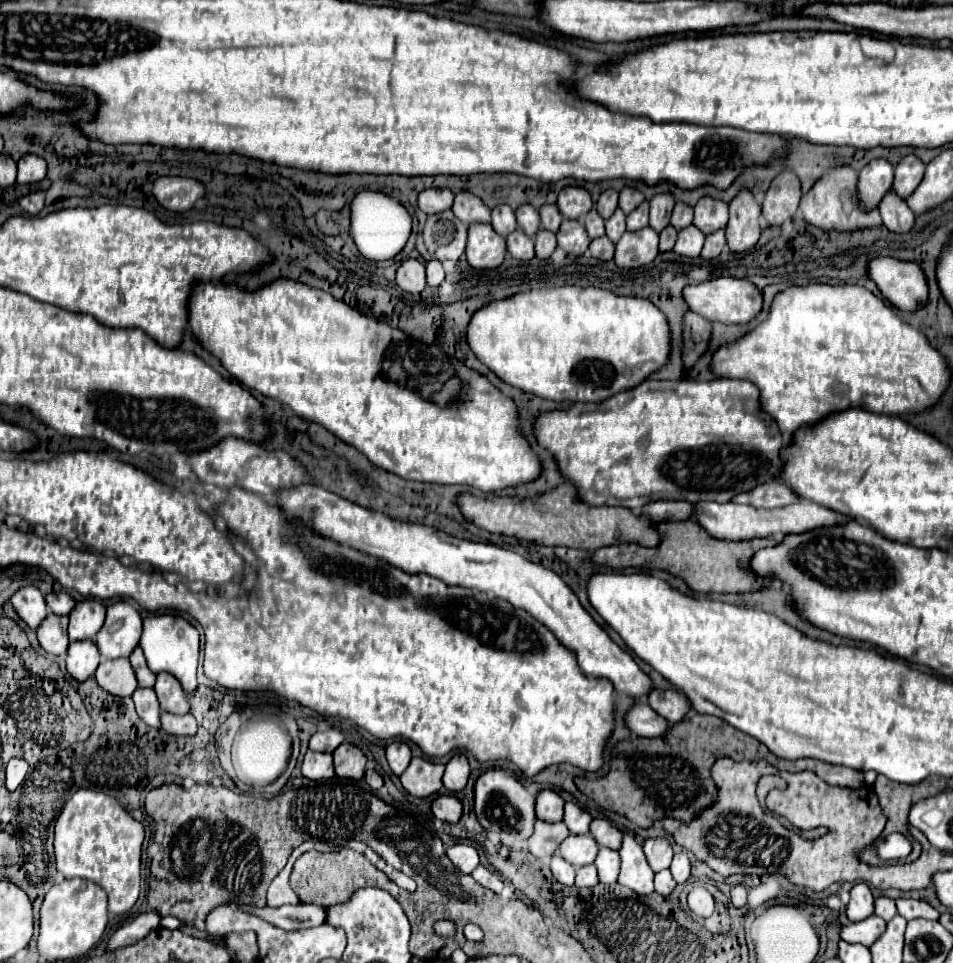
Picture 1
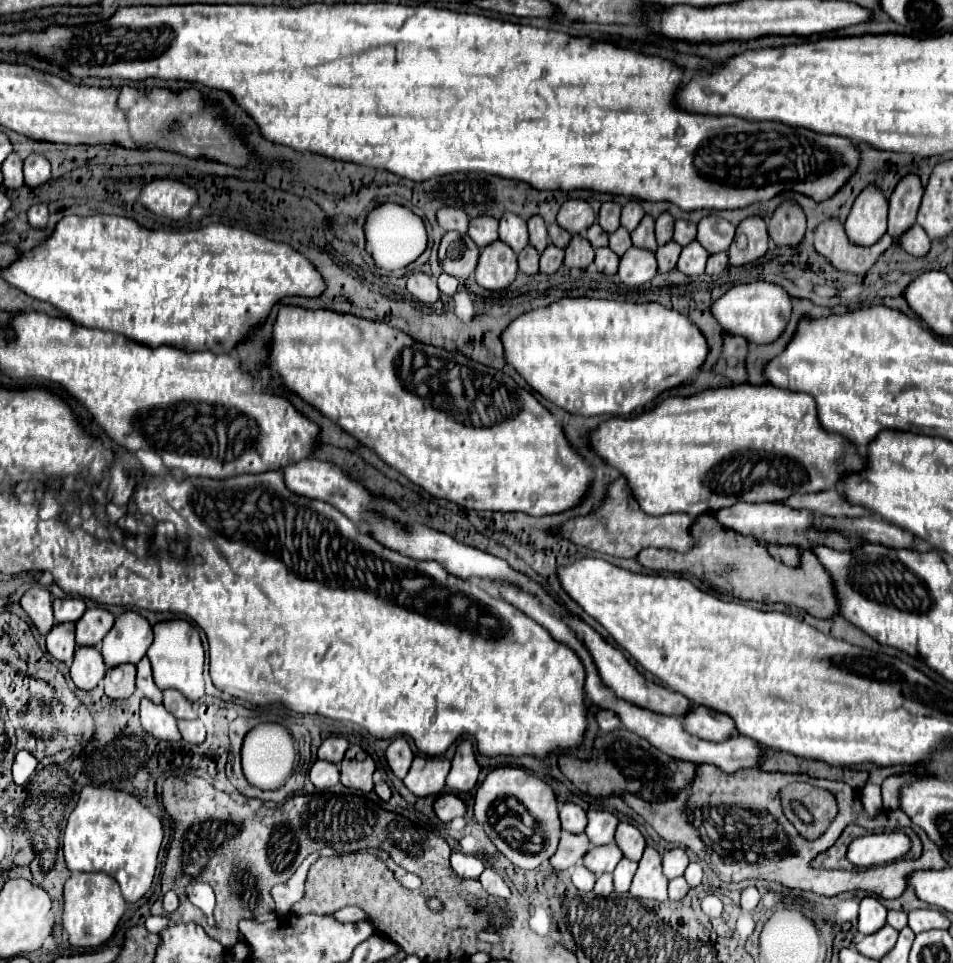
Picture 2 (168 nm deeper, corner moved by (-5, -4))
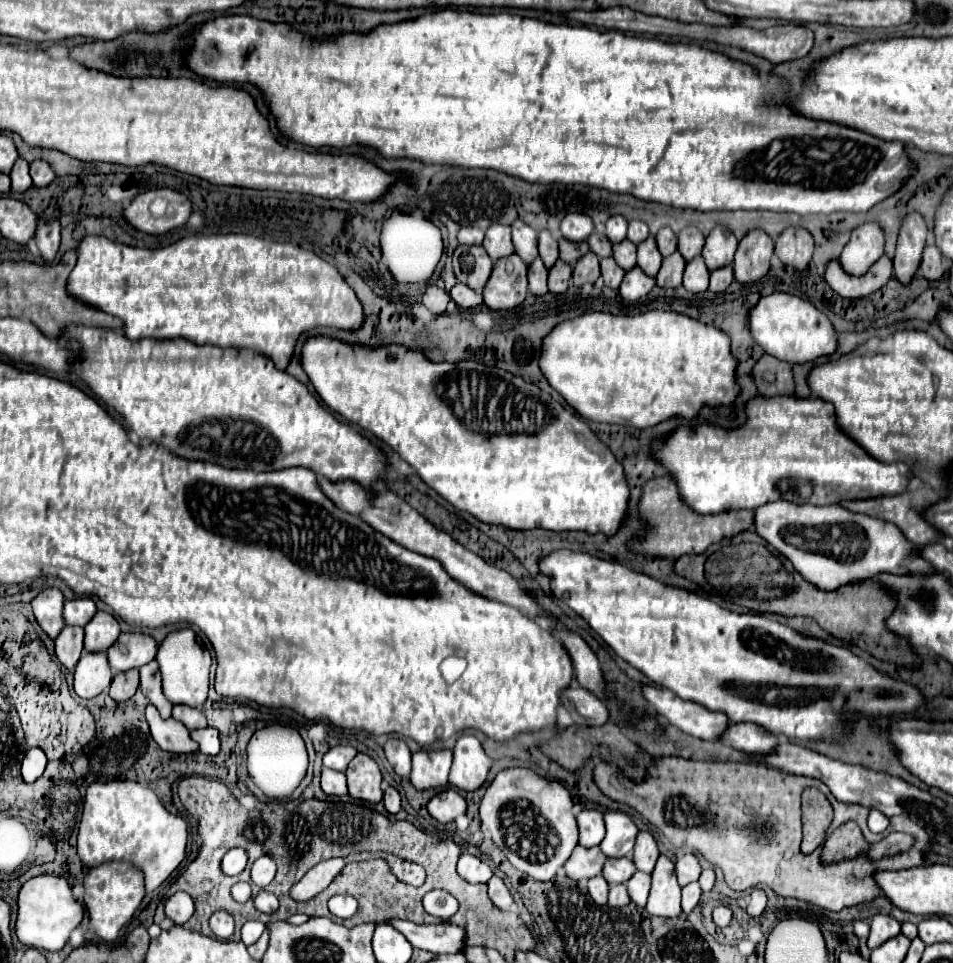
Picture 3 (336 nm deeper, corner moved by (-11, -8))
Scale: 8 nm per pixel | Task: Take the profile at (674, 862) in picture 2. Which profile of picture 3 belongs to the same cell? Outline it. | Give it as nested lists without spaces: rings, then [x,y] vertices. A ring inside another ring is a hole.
[[[685,853],[683,857],[677,859],[677,863],[675,863],[675,873],[677,873],[679,885],[685,887],[687,883],[699,879],[699,875],[701,875],[701,865],[699,865],[699,861],[697,861],[697,857],[695,857],[693,853]]]

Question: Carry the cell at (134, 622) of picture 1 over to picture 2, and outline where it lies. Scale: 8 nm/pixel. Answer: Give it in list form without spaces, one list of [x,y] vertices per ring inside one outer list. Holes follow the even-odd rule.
[[[127,611],[117,617],[113,629],[101,641],[101,655],[109,669],[119,667],[123,663],[133,663],[147,653],[153,643],[153,629],[135,611]]]

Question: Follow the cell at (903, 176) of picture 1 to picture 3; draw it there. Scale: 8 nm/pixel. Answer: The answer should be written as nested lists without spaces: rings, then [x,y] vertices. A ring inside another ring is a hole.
[[[907,213],[903,217],[899,237],[897,237],[897,251],[893,257],[893,269],[899,281],[909,283],[913,273],[919,267],[921,253],[925,247],[927,225],[921,213]]]

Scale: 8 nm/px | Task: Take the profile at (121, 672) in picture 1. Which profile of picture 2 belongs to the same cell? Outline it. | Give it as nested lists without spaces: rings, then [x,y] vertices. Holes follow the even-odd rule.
[[[119,665],[119,679],[111,677],[111,671],[105,675],[105,695],[109,699],[127,699],[135,691],[135,665]]]

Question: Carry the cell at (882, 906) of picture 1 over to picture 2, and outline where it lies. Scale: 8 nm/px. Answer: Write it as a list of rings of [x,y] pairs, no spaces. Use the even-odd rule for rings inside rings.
[[[889,911],[887,923],[889,923],[891,927],[895,927],[897,931],[901,931],[903,927],[907,927],[907,913],[905,913],[905,911]]]

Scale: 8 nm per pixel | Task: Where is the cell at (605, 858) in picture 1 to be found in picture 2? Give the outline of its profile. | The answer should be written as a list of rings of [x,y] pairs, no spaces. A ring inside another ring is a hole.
[[[629,859],[619,861],[619,865],[613,871],[613,881],[615,881],[615,891],[617,893],[627,893],[629,891],[629,885],[633,881],[635,871],[637,871],[637,863],[633,863]]]

